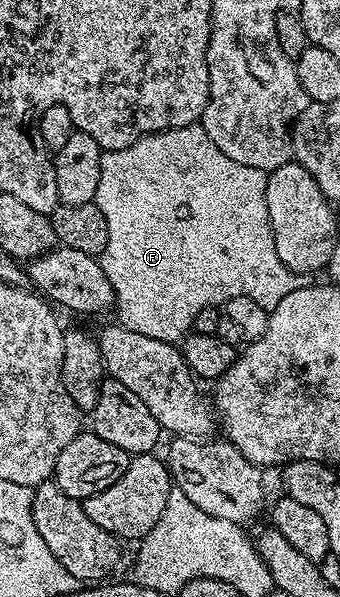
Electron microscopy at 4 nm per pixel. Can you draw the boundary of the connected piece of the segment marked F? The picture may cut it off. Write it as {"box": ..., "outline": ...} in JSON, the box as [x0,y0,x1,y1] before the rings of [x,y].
{"box":[94,124,309,343],"outline":[[[202,124],[182,126],[172,130],[163,130],[160,134],[148,134],[137,139],[133,145],[124,150],[108,150],[101,160],[101,180],[97,184],[97,196],[94,204],[99,206],[108,225],[108,246],[101,255],[103,271],[109,276],[109,284],[115,289],[114,309],[119,310],[118,325],[129,328],[133,332],[141,332],[141,336],[153,336],[153,340],[165,340],[178,343],[187,337],[194,324],[194,317],[202,309],[216,306],[226,307],[233,296],[249,296],[261,308],[271,311],[281,304],[289,292],[297,292],[297,288],[308,285],[309,278],[305,274],[295,274],[285,264],[281,264],[281,256],[277,256],[277,248],[273,240],[273,228],[269,224],[269,208],[265,204],[265,188],[268,171],[249,168],[245,164],[237,164],[237,160],[229,160],[213,140],[205,132]]]}

